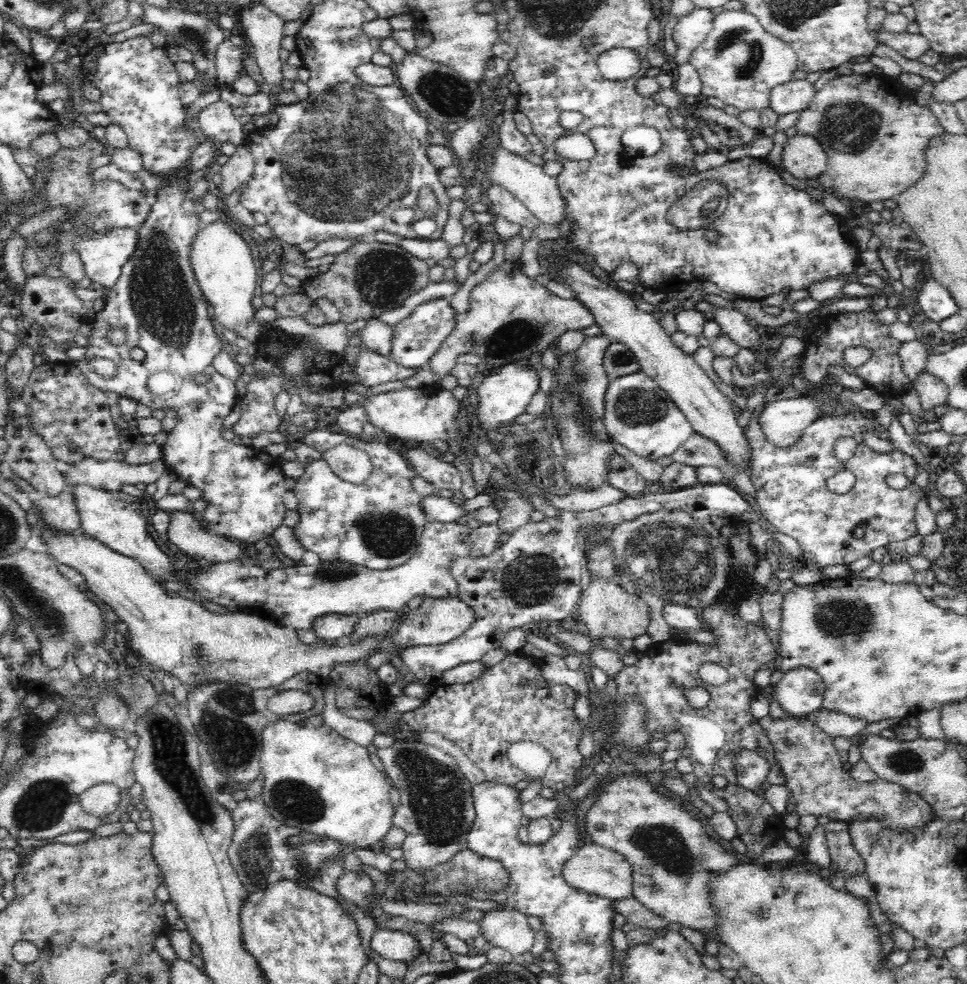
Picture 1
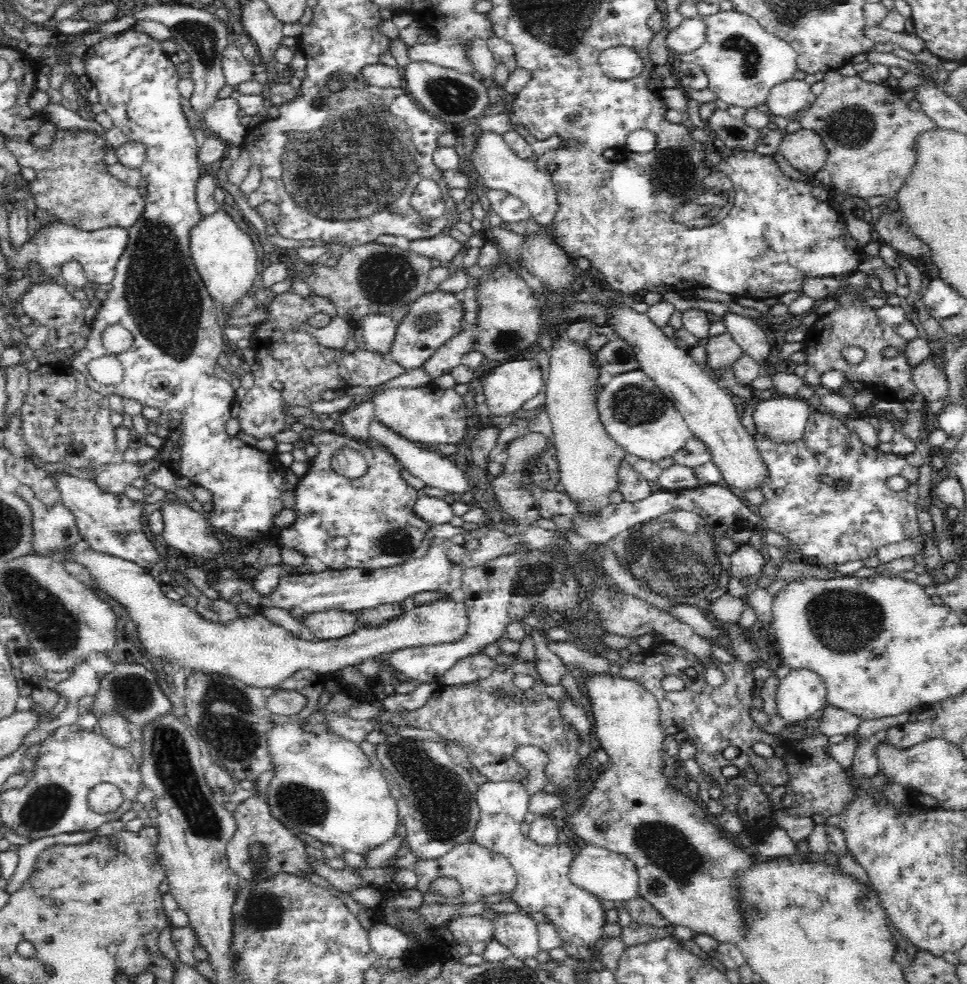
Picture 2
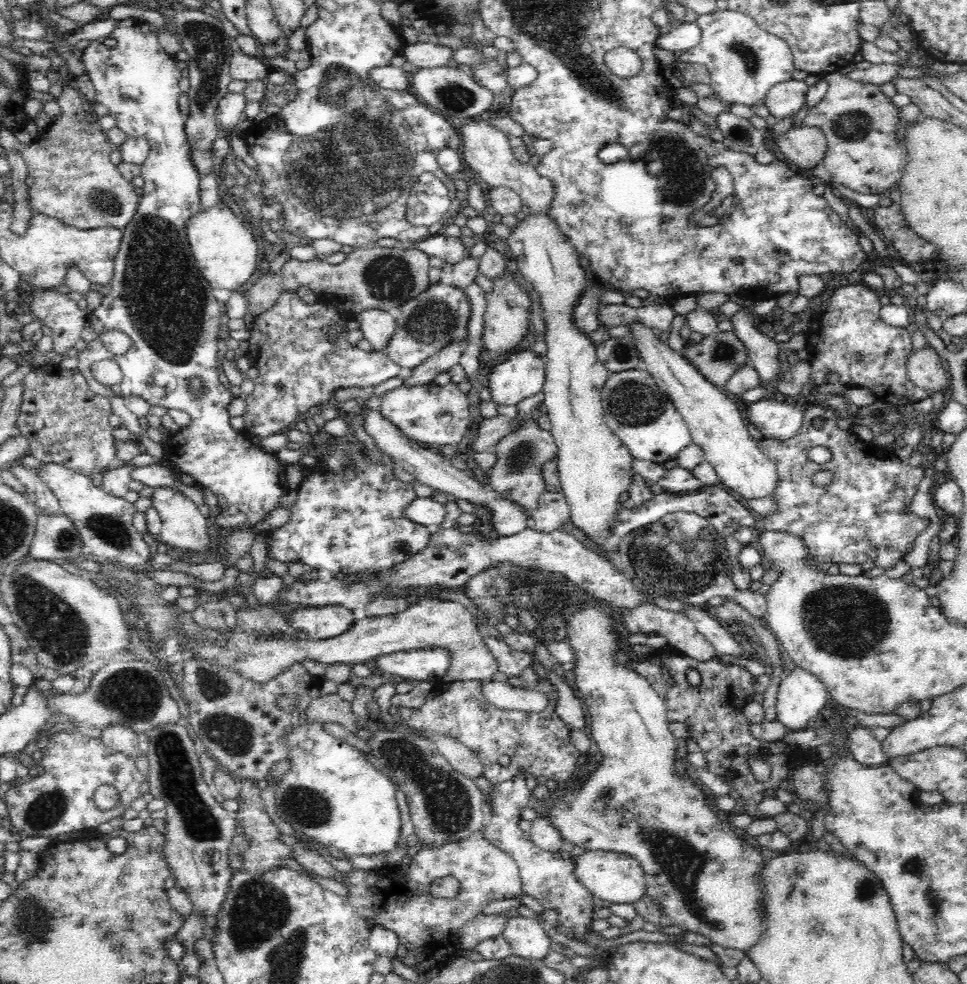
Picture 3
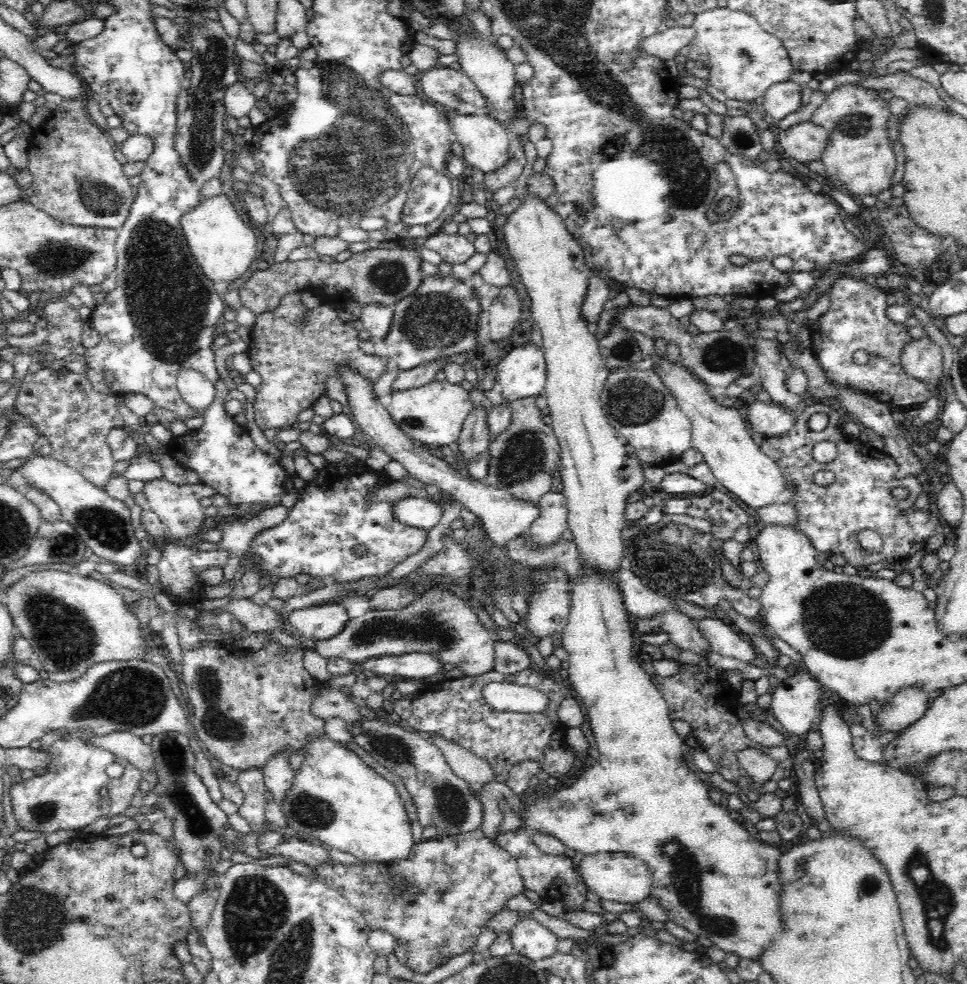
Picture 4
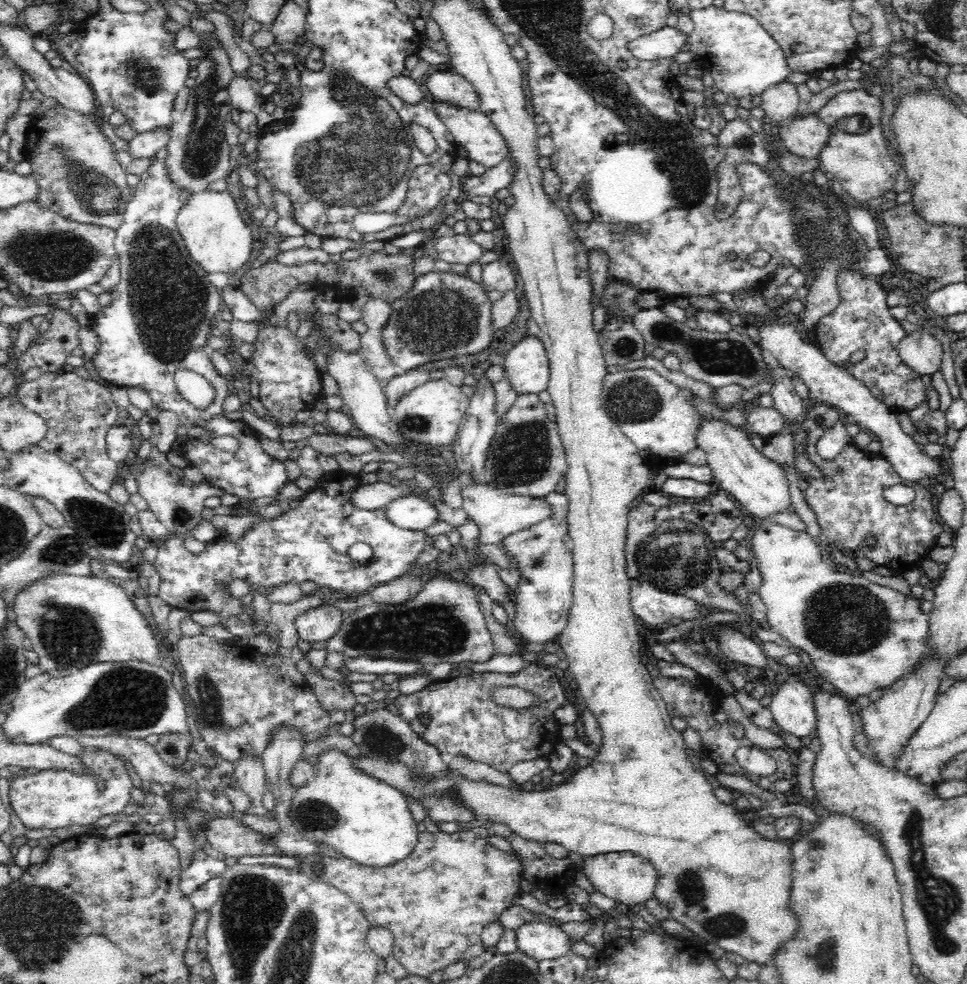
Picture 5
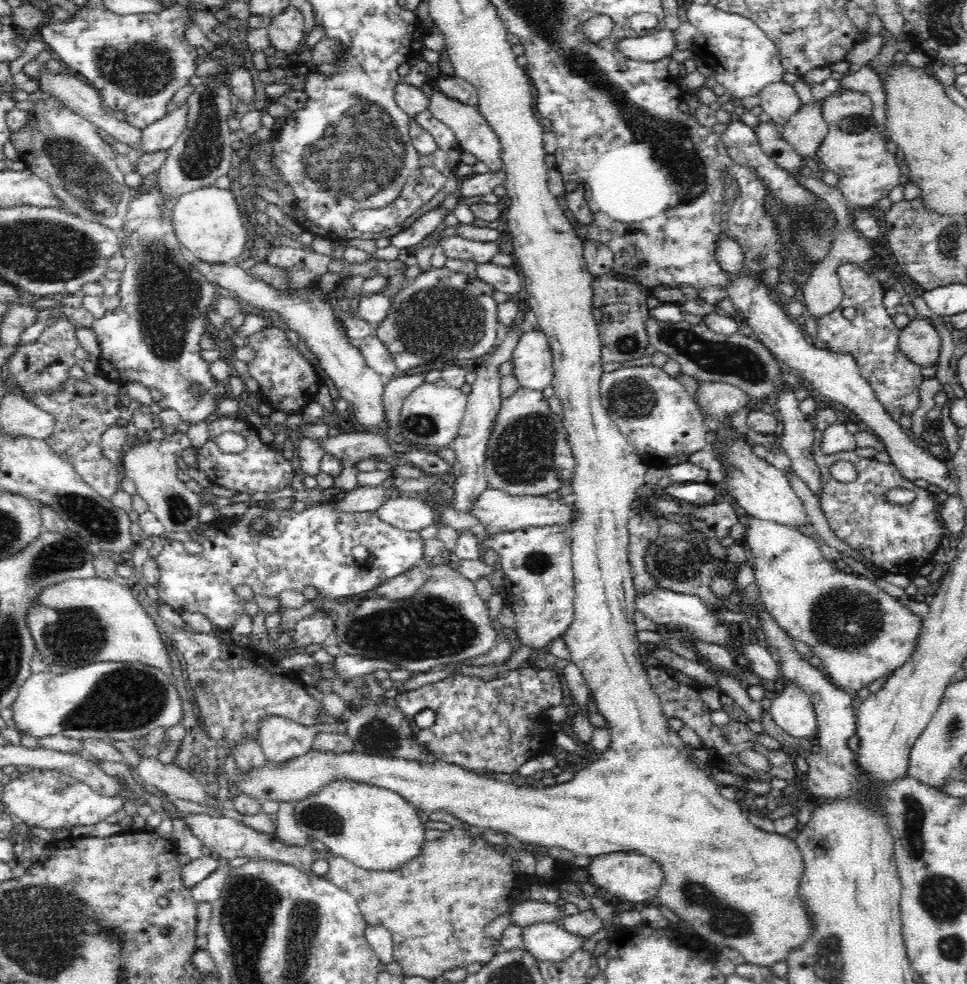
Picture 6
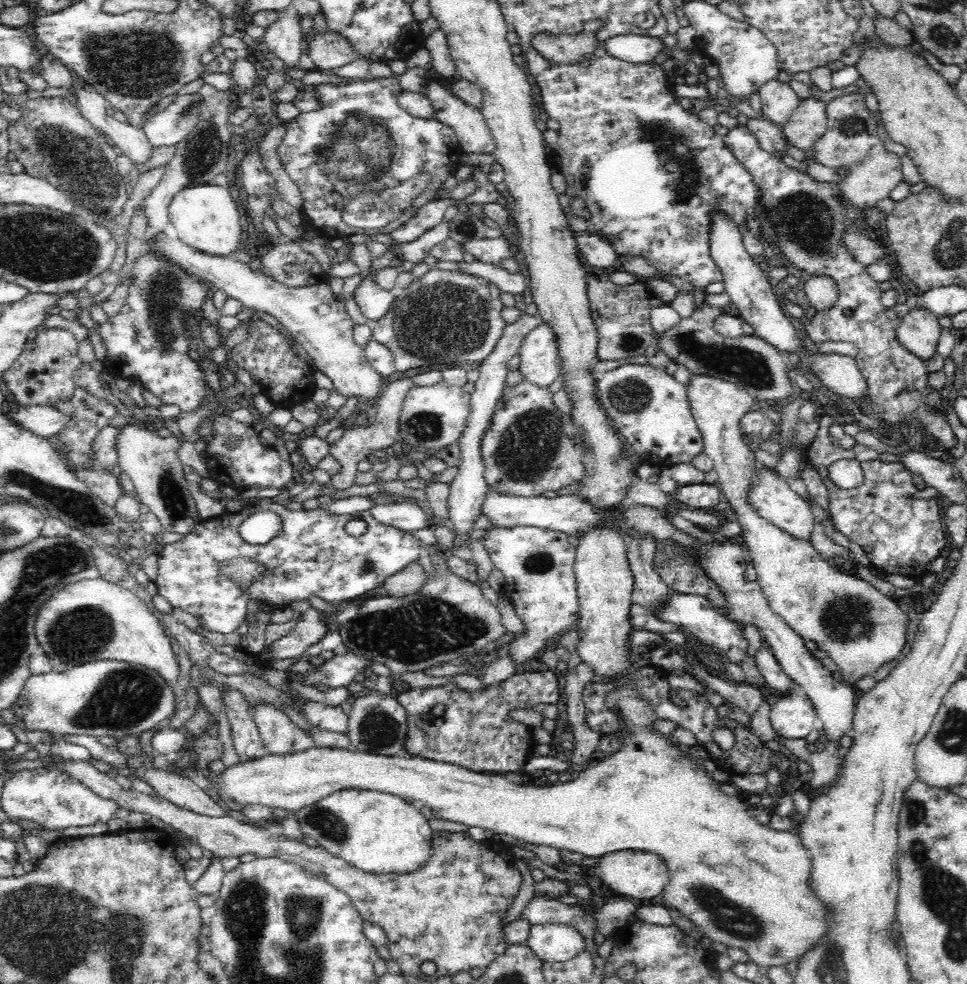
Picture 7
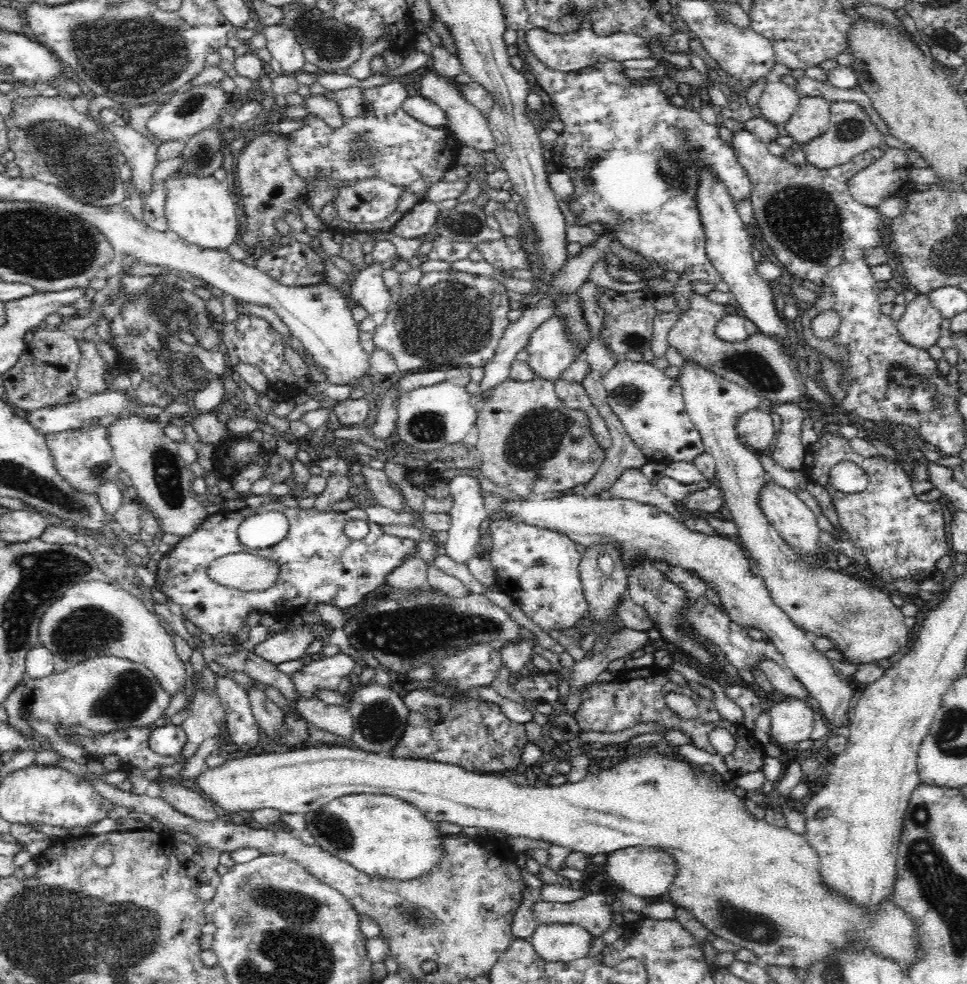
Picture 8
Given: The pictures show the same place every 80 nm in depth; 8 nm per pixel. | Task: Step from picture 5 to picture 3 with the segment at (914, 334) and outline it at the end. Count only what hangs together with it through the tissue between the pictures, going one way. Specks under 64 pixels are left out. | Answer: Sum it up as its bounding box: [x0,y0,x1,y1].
[905,343,951,396]

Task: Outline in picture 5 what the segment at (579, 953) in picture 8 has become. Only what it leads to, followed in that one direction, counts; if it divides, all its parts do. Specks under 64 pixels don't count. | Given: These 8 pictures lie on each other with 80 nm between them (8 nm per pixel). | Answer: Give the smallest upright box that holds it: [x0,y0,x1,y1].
[516,922,574,960]

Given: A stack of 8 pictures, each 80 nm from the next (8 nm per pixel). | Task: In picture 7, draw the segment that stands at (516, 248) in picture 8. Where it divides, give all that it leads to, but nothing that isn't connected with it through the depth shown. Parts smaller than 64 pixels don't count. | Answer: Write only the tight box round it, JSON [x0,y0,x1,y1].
[460,237,516,265]

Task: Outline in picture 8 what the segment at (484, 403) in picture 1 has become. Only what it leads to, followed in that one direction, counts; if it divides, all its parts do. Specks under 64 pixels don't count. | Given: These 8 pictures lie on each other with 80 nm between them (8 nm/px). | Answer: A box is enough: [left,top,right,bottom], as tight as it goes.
[525,316,573,381]

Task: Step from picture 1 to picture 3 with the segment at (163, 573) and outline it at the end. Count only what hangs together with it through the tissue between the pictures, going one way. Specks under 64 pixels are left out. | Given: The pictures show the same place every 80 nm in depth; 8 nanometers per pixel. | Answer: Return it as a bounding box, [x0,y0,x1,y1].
[35,463,150,567]

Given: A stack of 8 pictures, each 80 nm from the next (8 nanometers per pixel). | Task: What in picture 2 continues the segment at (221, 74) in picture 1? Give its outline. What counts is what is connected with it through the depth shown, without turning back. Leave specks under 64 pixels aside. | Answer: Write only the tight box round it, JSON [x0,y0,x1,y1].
[222,41,268,86]

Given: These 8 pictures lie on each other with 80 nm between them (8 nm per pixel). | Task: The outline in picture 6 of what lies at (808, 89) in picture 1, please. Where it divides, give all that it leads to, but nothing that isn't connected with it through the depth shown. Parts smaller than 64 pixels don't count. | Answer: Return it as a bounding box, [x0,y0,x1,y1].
[759,81,803,126]

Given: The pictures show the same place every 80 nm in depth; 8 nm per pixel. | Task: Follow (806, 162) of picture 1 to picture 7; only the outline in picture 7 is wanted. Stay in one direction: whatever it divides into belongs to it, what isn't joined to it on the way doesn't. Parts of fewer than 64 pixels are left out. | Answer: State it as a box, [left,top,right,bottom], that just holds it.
[782,97,827,154]

